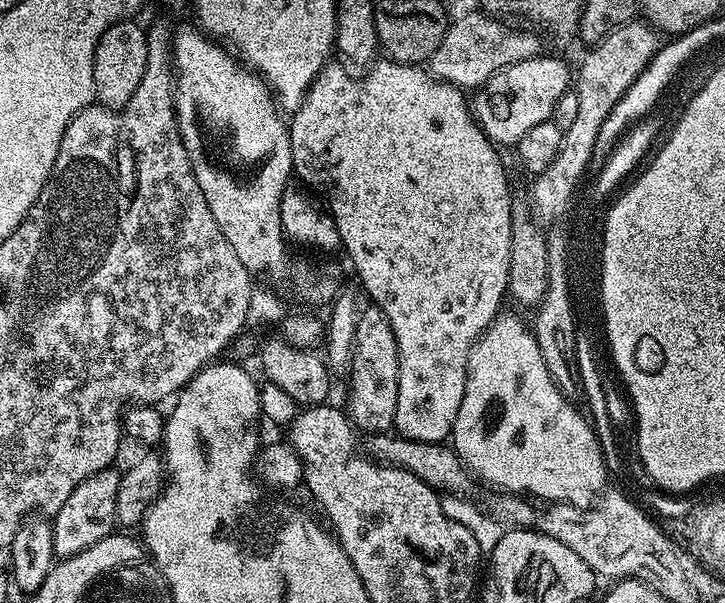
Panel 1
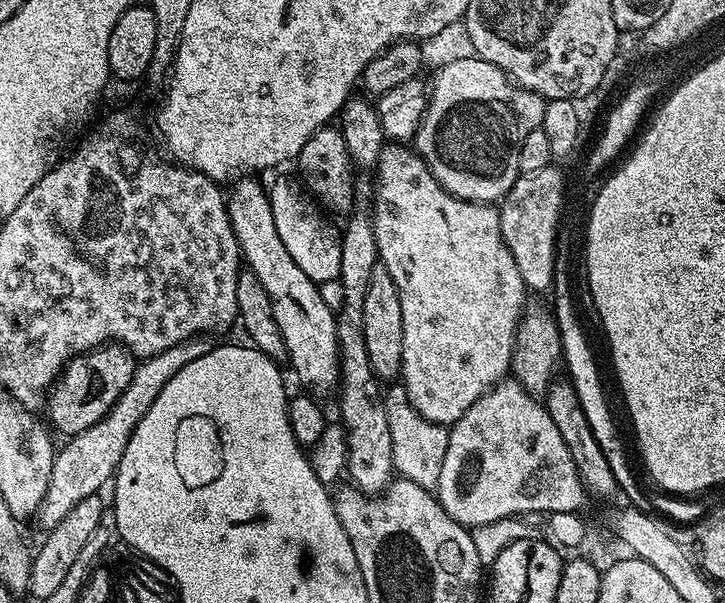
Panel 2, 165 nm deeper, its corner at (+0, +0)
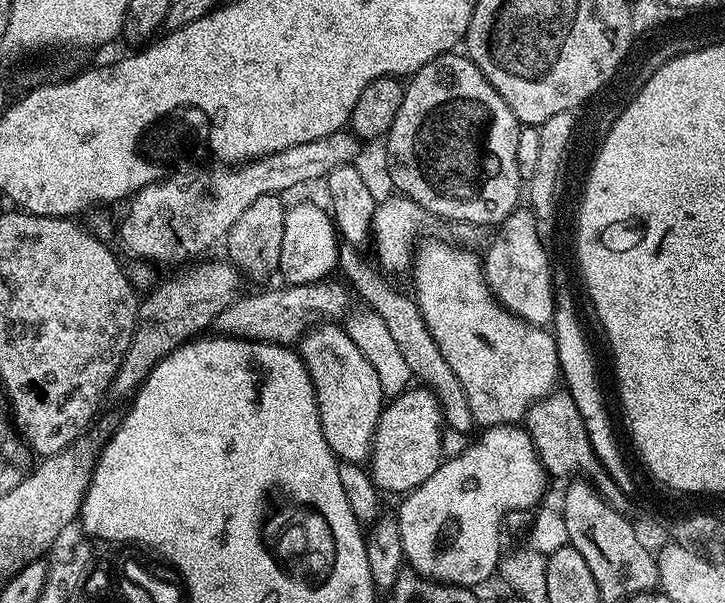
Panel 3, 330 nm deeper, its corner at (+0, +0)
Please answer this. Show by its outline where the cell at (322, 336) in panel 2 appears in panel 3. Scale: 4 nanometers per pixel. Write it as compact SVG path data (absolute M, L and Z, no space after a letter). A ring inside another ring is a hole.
M324 322L305 332L298 341L298 351L316 391L318 418L330 450L337 461L363 465L372 455L372 439L386 403L374 366L366 362L366 354L336 322Z

